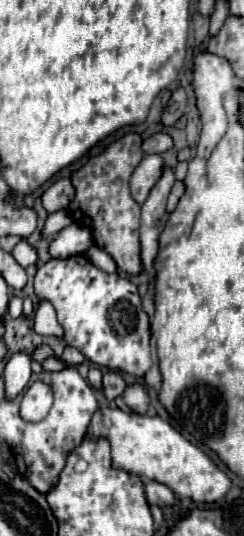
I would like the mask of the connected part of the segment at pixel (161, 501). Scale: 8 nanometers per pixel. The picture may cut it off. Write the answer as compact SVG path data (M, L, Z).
M154 480L146 482L146 498L150 504L156 504L156 506L166 506L166 504L174 502L172 490L160 482L154 482Z

